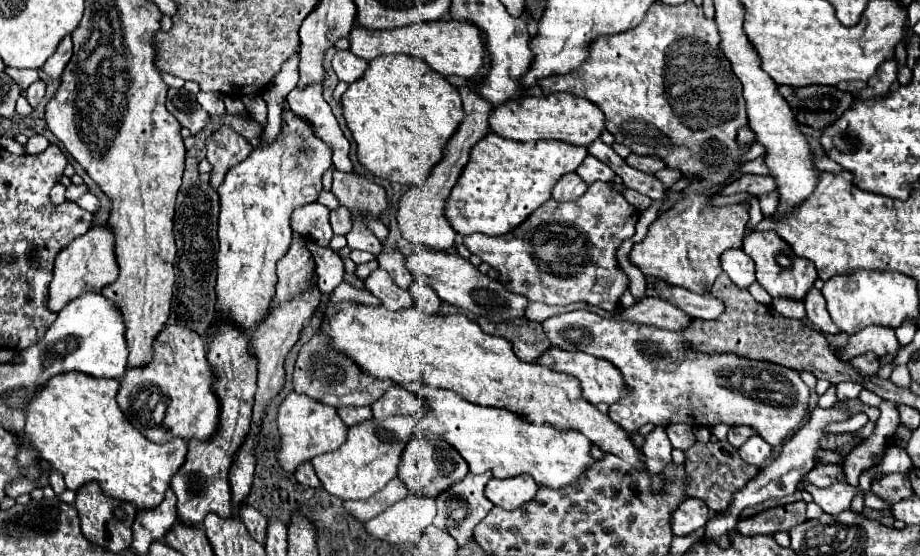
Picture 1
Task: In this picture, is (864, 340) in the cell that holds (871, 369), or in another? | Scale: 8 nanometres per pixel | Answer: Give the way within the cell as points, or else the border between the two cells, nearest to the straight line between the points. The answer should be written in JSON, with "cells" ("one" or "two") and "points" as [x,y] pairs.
{"cells":"two","points":[[846,361],[864,352],[873,352],[875,353],[875,355],[880,356]]}

